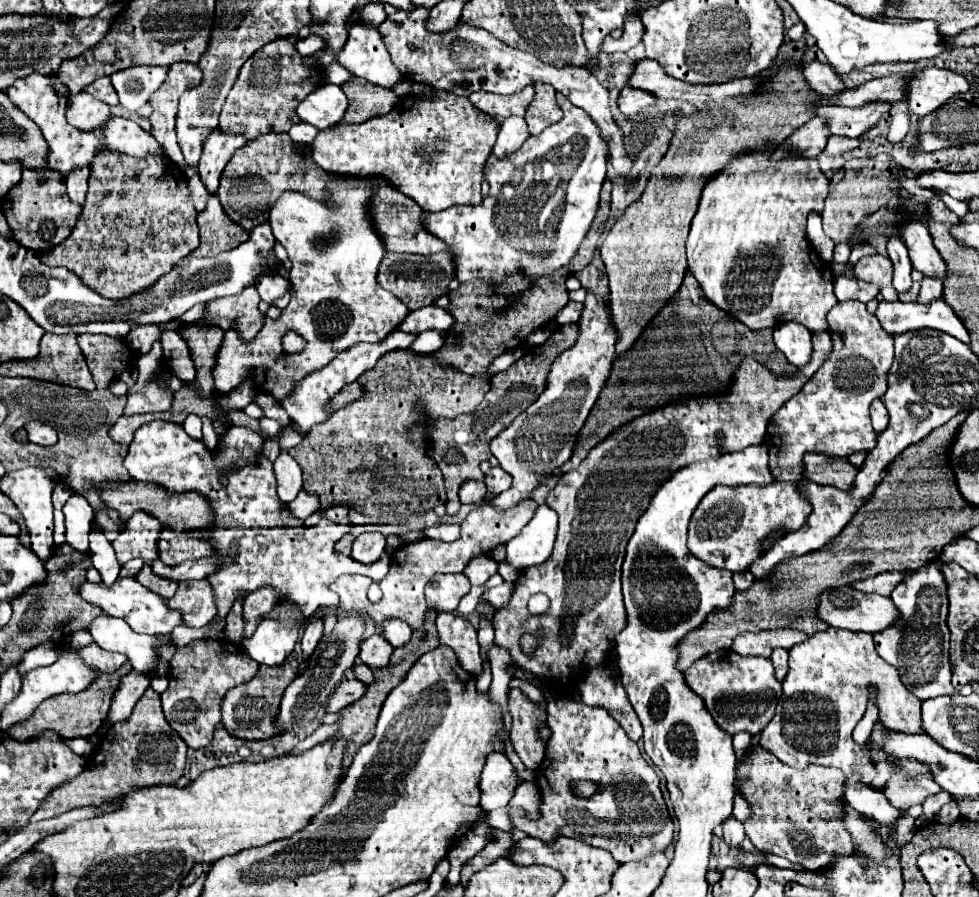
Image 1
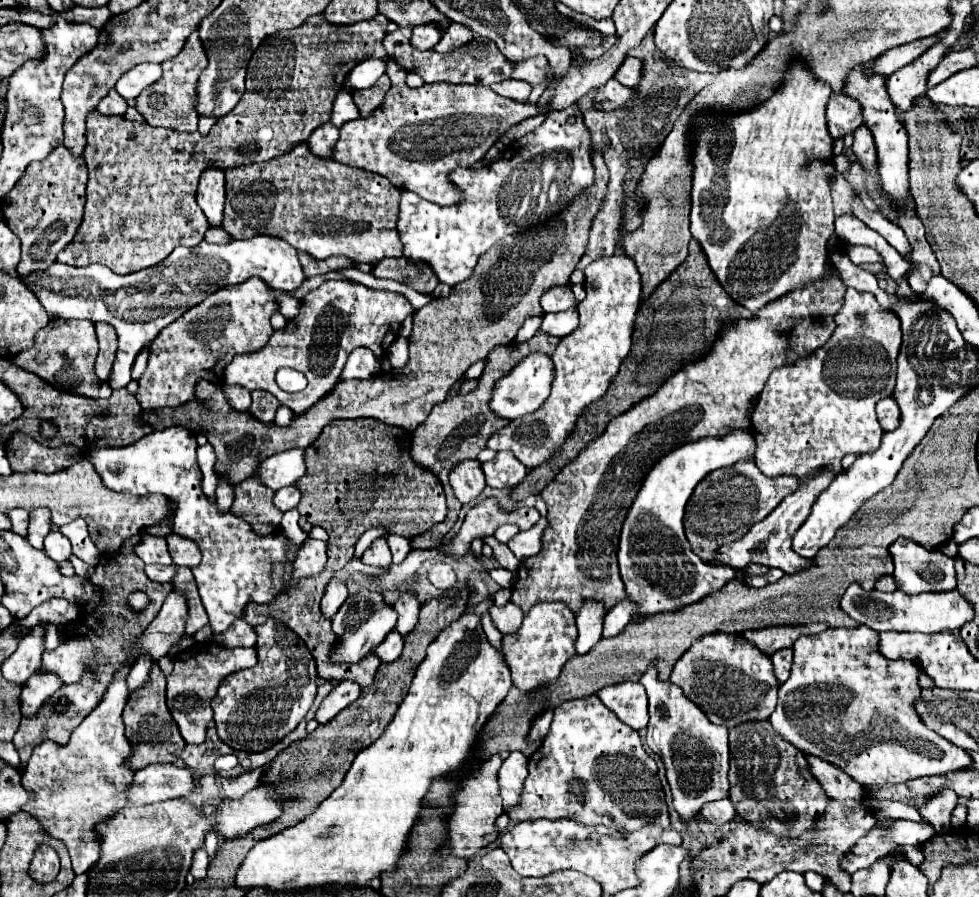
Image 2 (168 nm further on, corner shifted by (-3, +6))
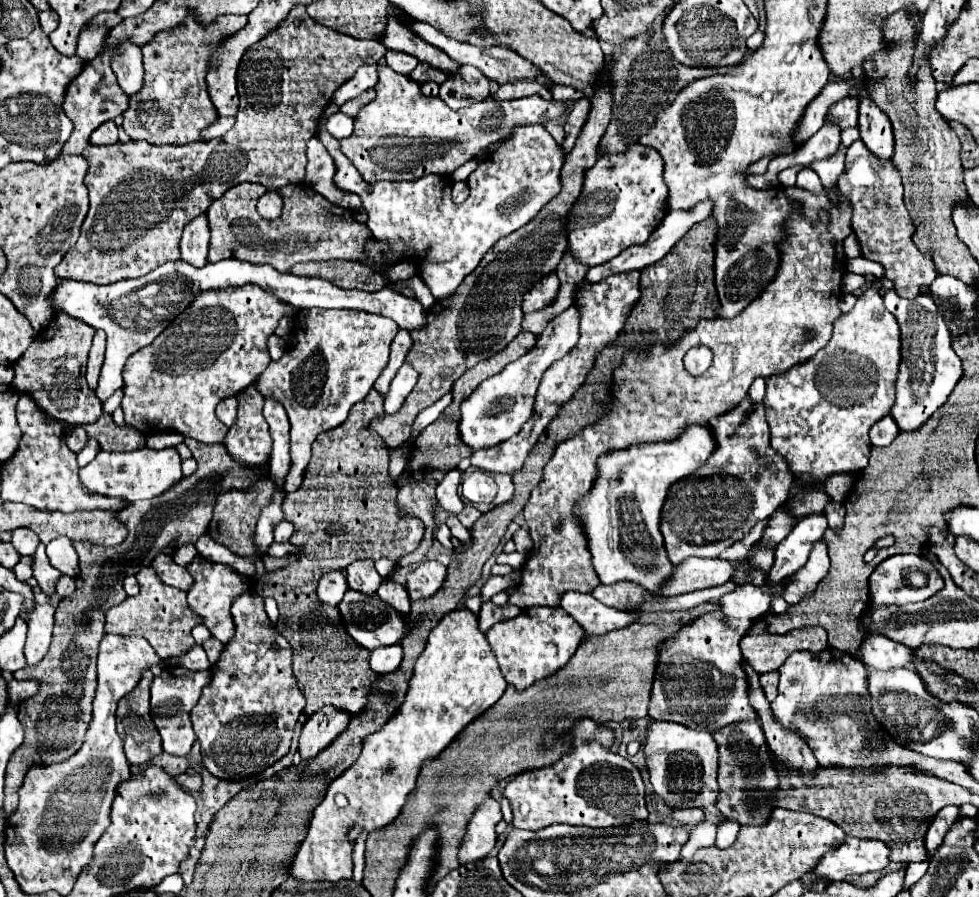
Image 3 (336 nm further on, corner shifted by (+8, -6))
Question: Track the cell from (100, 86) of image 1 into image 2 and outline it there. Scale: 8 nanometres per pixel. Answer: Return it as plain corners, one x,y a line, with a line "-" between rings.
111,90
99,104
97,108
103,116
125,116
127,110
127,102
123,100
123,96
119,96
115,90

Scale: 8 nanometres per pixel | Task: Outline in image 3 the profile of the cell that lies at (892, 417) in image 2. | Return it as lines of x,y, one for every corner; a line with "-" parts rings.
888,414
882,420
878,420
870,428
870,442
872,446
886,446
892,444
892,440
898,436
898,426
894,424
894,418

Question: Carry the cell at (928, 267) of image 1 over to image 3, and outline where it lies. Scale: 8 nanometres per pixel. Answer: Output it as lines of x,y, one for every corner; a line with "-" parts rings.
860,98
858,128
866,148
880,160
890,160
894,154
894,136
888,116
872,102
872,98

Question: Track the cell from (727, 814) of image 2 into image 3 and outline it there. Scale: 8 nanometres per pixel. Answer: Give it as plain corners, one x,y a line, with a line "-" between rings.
690,808
690,810
674,810
674,820
682,826
698,826
702,820
706,820
706,814
702,808

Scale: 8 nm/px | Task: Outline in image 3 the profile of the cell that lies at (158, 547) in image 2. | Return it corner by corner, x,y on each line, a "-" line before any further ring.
142,566
136,580
140,582
140,594
126,598
122,604
106,612
106,632
118,636
144,636
162,658
184,656
190,652
194,646
190,630
200,624
200,620
186,608
186,592
164,584
152,566

